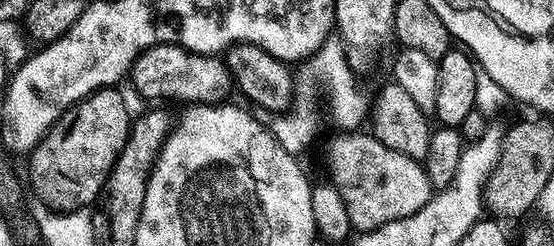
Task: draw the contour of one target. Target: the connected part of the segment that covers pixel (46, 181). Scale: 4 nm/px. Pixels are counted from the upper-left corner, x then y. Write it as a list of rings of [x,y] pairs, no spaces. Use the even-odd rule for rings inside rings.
[[[116,88],[98,89],[90,97],[84,97],[61,116],[49,128],[44,139],[28,154],[29,181],[41,201],[50,210],[58,213],[72,213],[89,207],[93,200],[102,196],[109,173],[115,167],[119,155],[129,138],[131,116],[123,98]]]

